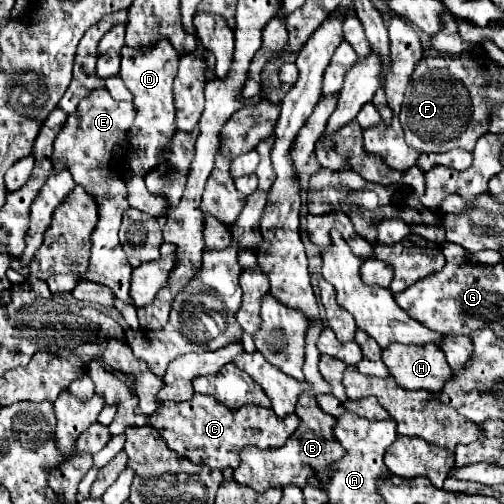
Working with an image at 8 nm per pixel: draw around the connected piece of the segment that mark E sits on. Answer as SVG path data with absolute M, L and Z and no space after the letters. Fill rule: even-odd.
M97 89L81 99L77 111L67 117L63 129L55 137L53 151L53 169L69 169L73 181L81 185L89 195L97 201L99 221L95 231L91 233L91 261L85 273L87 281L101 283L111 287L113 295L125 303L131 303L129 297L129 281L133 267L129 265L125 251L119 243L117 231L121 225L121 215L129 207L127 205L127 189L123 179L119 177L119 153L125 141L125 133L135 119L135 109L131 103L115 101L107 89Z

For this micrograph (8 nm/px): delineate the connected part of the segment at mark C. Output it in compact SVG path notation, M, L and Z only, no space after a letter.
M193 395L191 401L173 403L165 401L149 417L147 425L153 425L169 445L169 449L185 455L193 463L205 463L211 469L235 469L239 465L239 449L243 445L257 445L261 449L273 449L285 445L299 425L295 413L279 419L271 409L257 405L243 405L241 409L225 409L219 401L209 395Z

